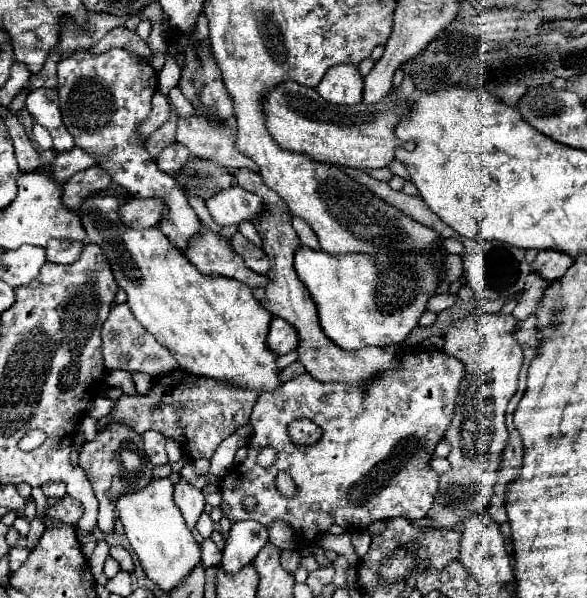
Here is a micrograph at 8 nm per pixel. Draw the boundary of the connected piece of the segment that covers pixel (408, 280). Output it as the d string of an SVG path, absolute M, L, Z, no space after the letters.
M301 245L295 251L295 271L313 297L325 335L343 349L401 343L425 313L427 301L441 285L447 253L411 251L405 255L327 253Z

